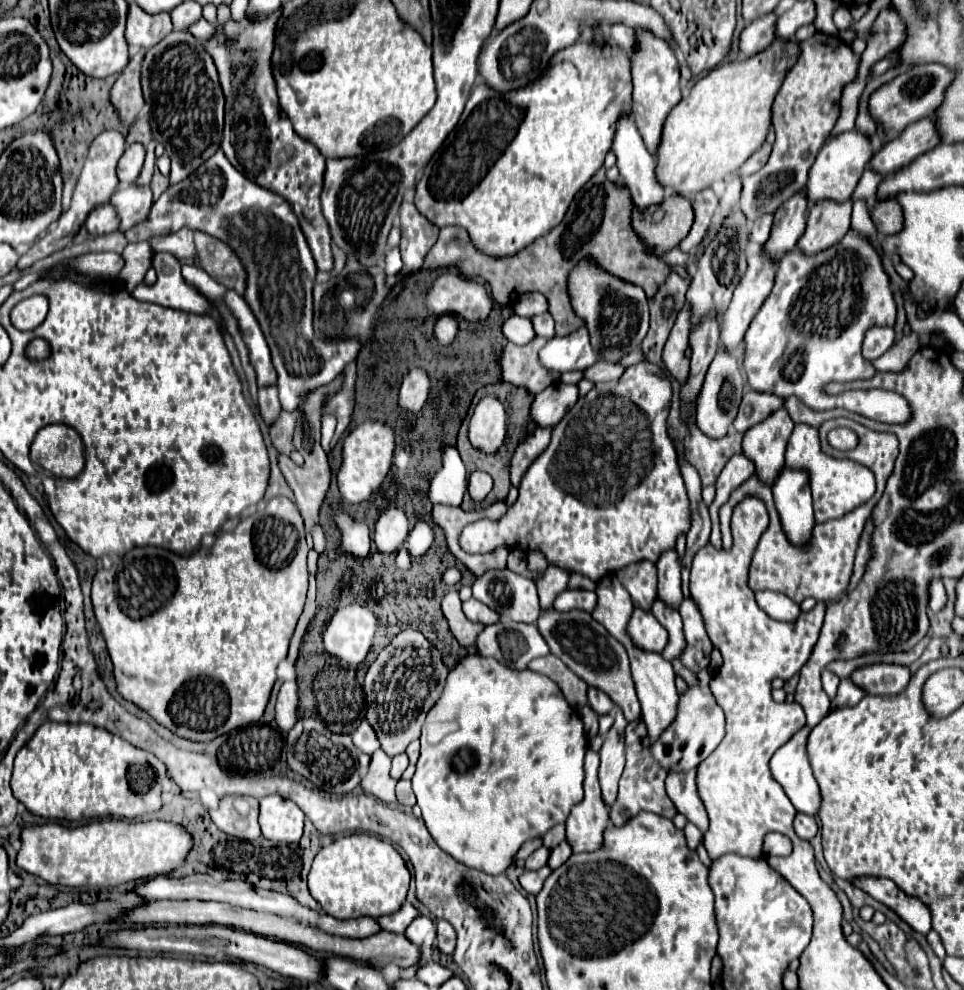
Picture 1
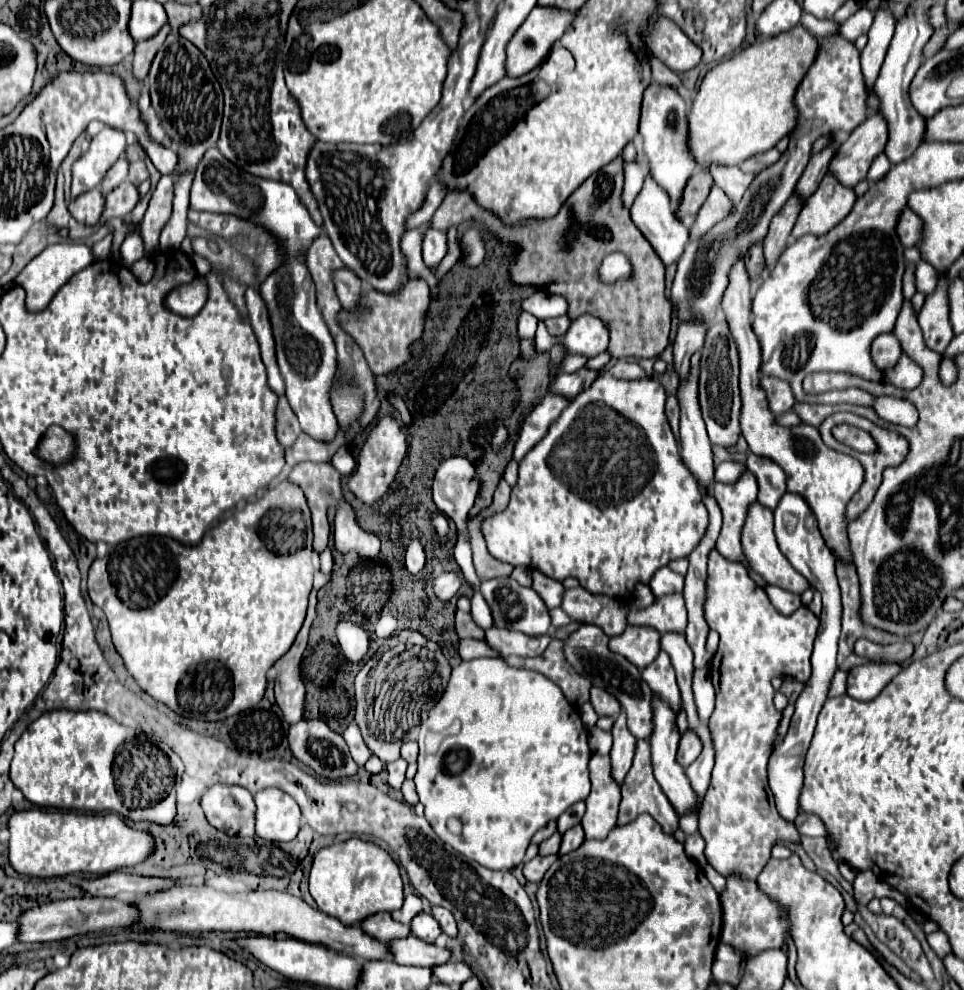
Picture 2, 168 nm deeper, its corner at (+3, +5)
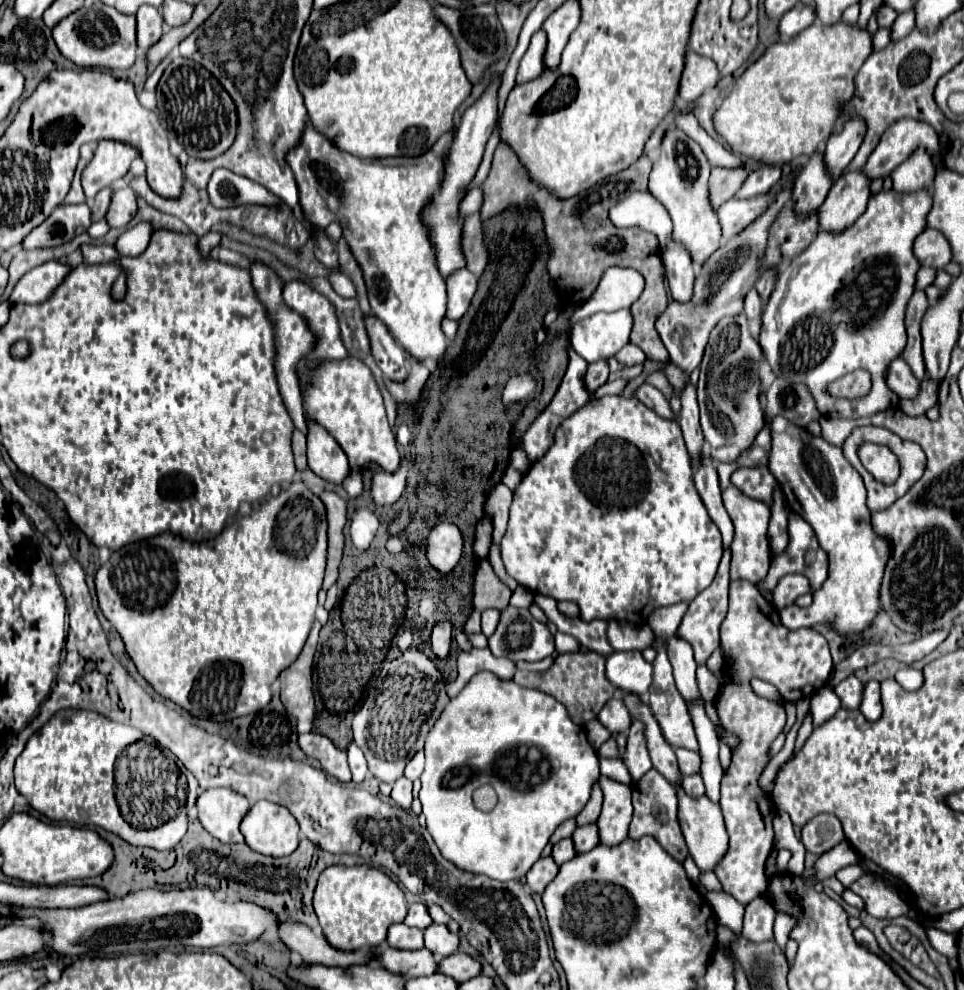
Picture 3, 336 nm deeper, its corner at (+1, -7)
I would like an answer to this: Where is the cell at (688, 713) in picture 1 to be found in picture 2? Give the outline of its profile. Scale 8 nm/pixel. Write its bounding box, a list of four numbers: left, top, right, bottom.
[677,730,699,768]

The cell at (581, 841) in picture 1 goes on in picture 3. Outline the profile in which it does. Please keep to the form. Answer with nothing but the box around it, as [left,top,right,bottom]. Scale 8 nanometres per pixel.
[597,776,633,846]

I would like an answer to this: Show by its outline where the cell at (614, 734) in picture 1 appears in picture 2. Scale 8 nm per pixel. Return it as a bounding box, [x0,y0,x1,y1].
[611,712,637,782]

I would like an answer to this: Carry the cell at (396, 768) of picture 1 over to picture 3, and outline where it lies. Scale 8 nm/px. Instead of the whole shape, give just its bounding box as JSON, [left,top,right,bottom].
[391,776,413,810]

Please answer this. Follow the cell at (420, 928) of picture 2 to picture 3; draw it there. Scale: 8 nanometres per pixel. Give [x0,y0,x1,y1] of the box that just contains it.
[423,924,459,958]

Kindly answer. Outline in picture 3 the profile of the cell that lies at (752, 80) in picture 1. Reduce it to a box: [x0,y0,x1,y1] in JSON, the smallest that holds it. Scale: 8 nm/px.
[713,22,871,164]

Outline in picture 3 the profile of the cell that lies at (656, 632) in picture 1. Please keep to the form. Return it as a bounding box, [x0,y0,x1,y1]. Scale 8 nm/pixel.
[607,652,653,694]

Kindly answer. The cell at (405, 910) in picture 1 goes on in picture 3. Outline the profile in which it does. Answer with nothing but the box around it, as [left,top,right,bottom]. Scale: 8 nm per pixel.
[403,902,431,930]

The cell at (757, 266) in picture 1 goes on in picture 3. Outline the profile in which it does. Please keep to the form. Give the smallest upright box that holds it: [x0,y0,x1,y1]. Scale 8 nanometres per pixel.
[791,154,833,216]

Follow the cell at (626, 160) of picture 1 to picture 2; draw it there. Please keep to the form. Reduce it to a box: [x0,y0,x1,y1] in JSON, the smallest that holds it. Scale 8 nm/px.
[631,176,689,266]

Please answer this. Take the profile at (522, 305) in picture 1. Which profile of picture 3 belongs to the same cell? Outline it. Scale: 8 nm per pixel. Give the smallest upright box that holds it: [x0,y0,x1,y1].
[569,266,645,326]

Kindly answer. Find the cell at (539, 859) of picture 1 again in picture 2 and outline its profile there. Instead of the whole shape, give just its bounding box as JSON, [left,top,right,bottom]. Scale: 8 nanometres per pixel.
[539,832,561,856]

